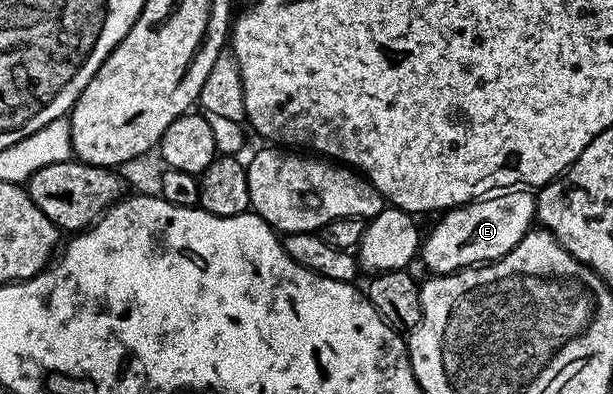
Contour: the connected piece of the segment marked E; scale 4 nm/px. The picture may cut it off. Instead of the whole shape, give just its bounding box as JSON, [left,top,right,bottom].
[420,188,538,275]

